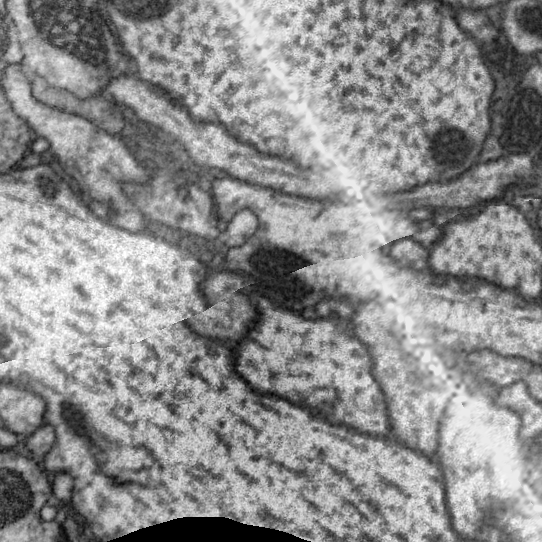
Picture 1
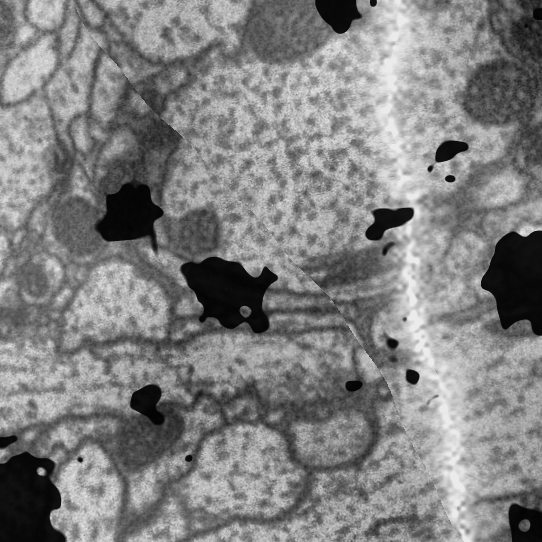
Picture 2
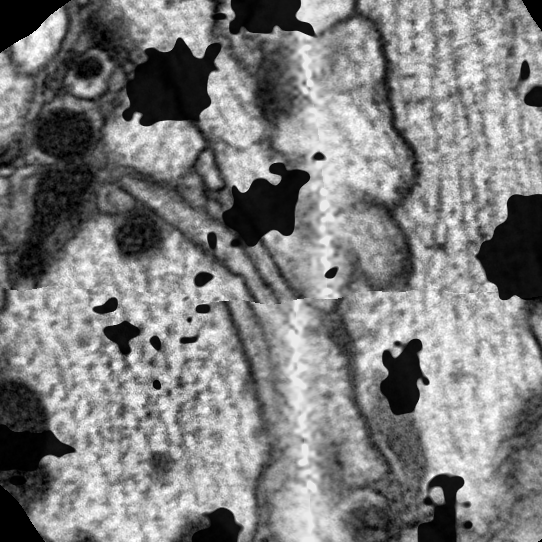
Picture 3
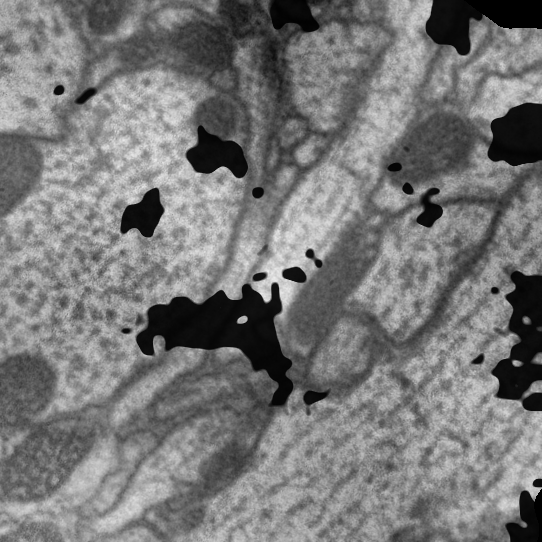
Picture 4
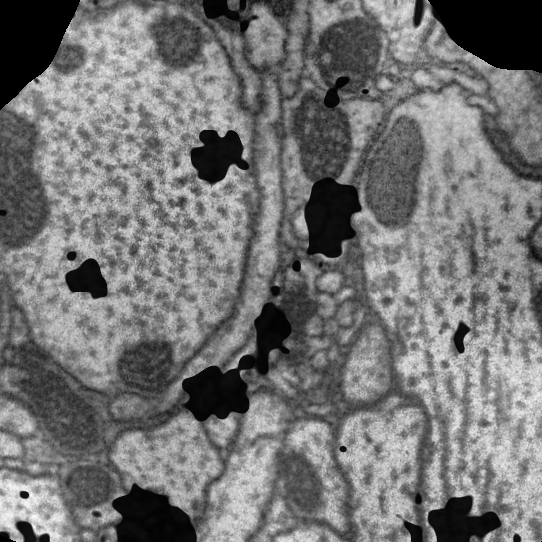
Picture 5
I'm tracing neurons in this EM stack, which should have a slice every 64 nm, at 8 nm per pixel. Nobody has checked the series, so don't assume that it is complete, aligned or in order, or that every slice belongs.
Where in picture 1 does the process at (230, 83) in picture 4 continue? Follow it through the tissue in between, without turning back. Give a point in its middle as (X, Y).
(491, 149)

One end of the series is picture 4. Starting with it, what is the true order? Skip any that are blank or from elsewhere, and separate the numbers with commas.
4, 1, 2, 3, 5

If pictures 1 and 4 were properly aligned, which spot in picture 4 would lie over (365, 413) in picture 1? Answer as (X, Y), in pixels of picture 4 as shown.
(475, 218)

